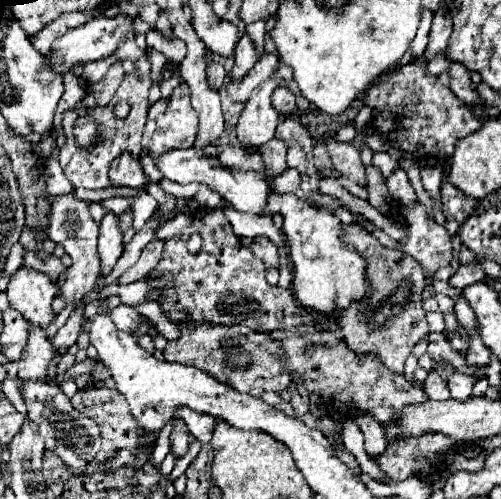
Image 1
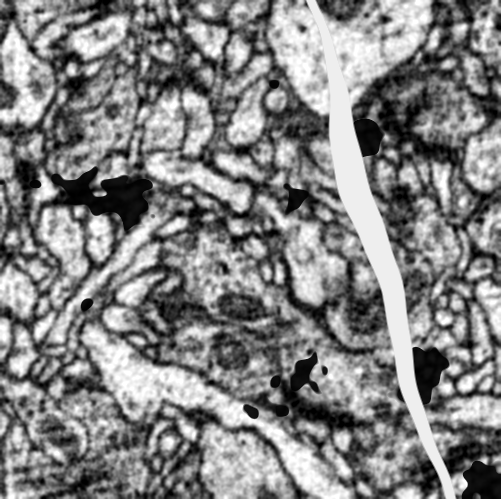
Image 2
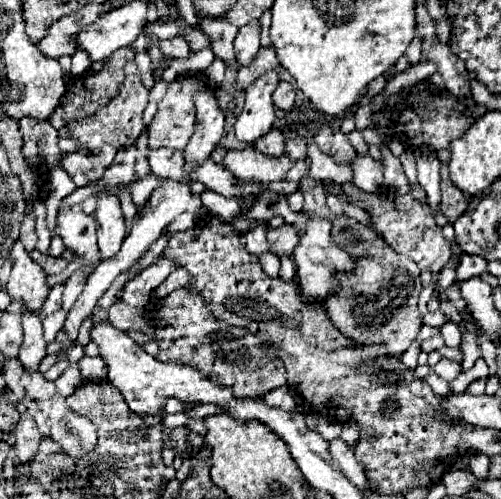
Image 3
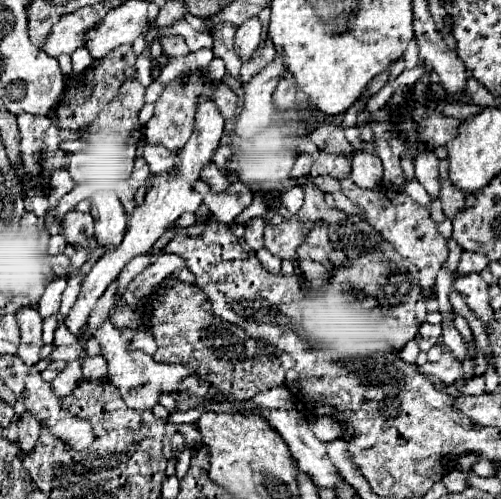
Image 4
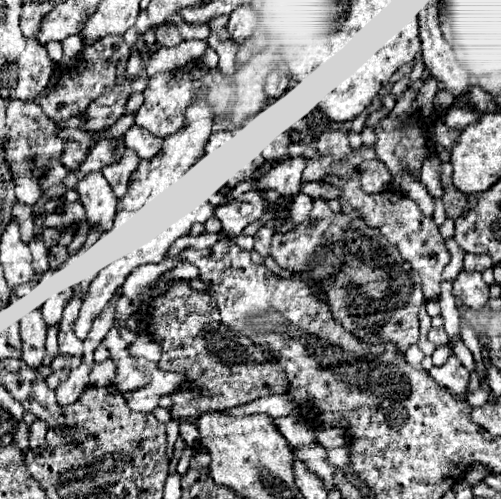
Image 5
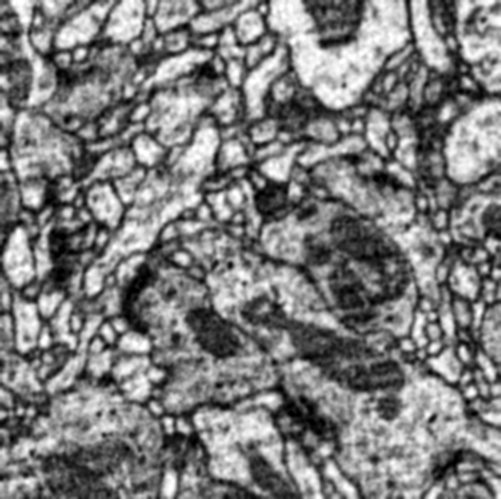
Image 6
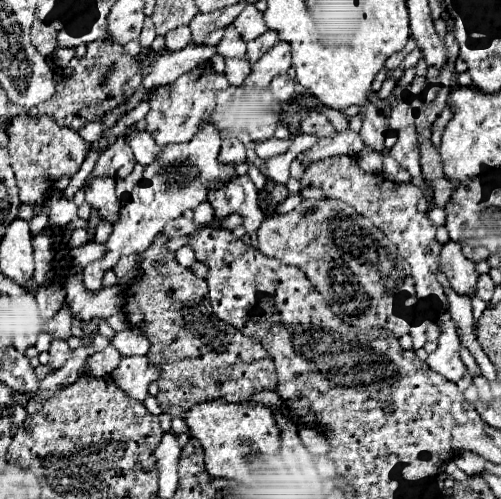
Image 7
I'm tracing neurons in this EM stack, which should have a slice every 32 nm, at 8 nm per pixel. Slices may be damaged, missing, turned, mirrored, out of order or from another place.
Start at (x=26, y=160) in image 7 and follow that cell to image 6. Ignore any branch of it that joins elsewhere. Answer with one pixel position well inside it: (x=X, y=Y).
(x=40, y=153)

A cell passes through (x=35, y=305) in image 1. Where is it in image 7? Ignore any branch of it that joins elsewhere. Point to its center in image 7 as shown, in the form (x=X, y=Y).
(x=16, y=261)

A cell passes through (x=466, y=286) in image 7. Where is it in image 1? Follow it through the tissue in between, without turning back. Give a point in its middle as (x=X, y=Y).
(x=500, y=336)

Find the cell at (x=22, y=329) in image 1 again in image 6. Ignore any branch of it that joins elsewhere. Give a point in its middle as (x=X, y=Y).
(x=2, y=337)

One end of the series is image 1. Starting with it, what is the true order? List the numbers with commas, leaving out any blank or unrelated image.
1, 2, 3, 4, 5, 6, 7

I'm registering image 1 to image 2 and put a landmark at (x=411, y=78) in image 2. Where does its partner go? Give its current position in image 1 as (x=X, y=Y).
(x=397, y=82)

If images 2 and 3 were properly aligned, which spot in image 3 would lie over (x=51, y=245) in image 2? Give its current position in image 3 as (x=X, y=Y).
(x=66, y=241)

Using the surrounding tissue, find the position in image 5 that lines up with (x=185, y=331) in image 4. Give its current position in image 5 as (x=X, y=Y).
(x=192, y=340)

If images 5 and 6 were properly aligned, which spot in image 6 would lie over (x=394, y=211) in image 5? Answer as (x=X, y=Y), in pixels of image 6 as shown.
(x=388, y=204)

